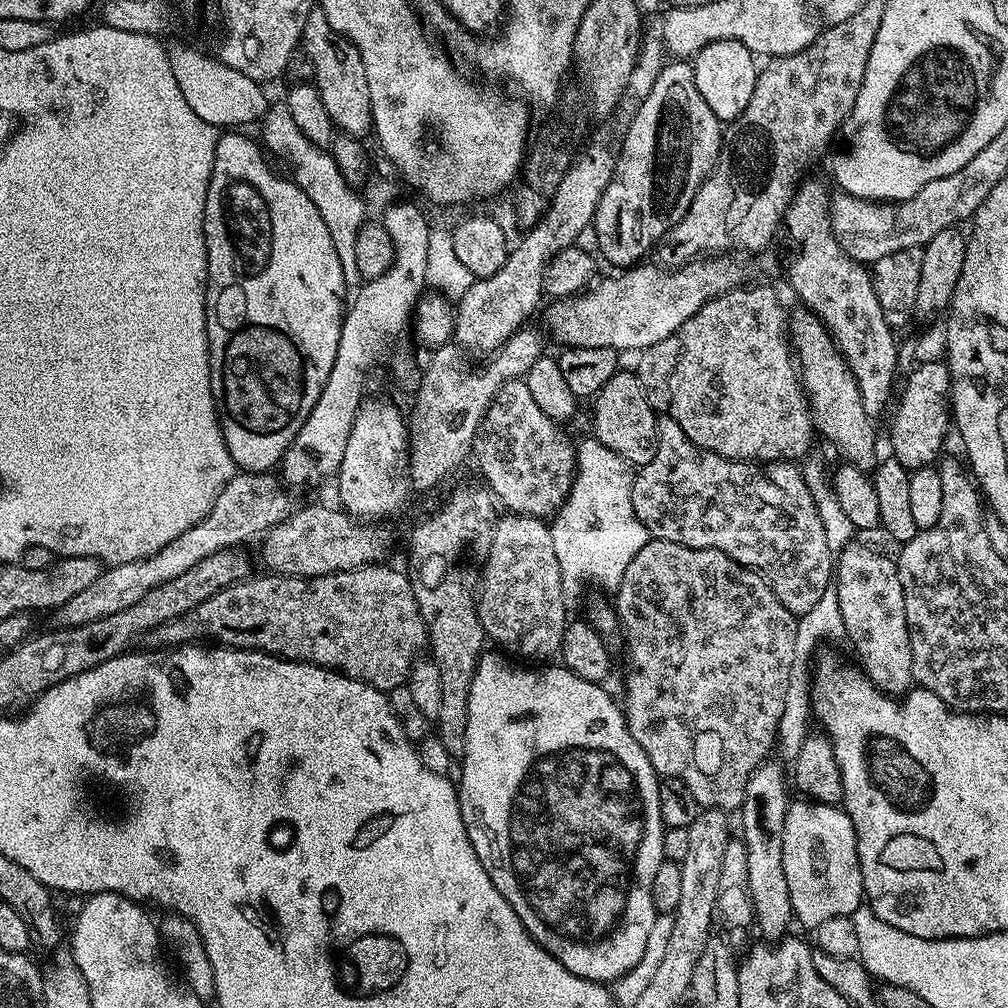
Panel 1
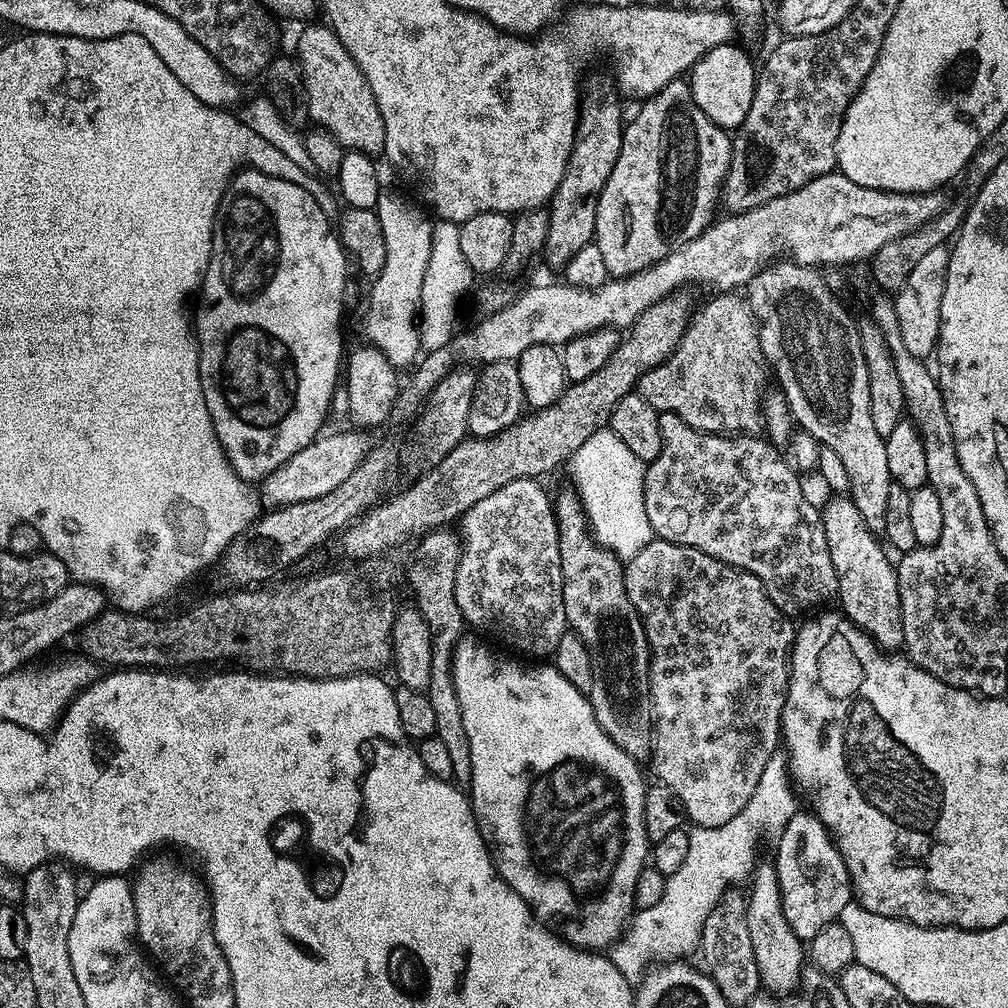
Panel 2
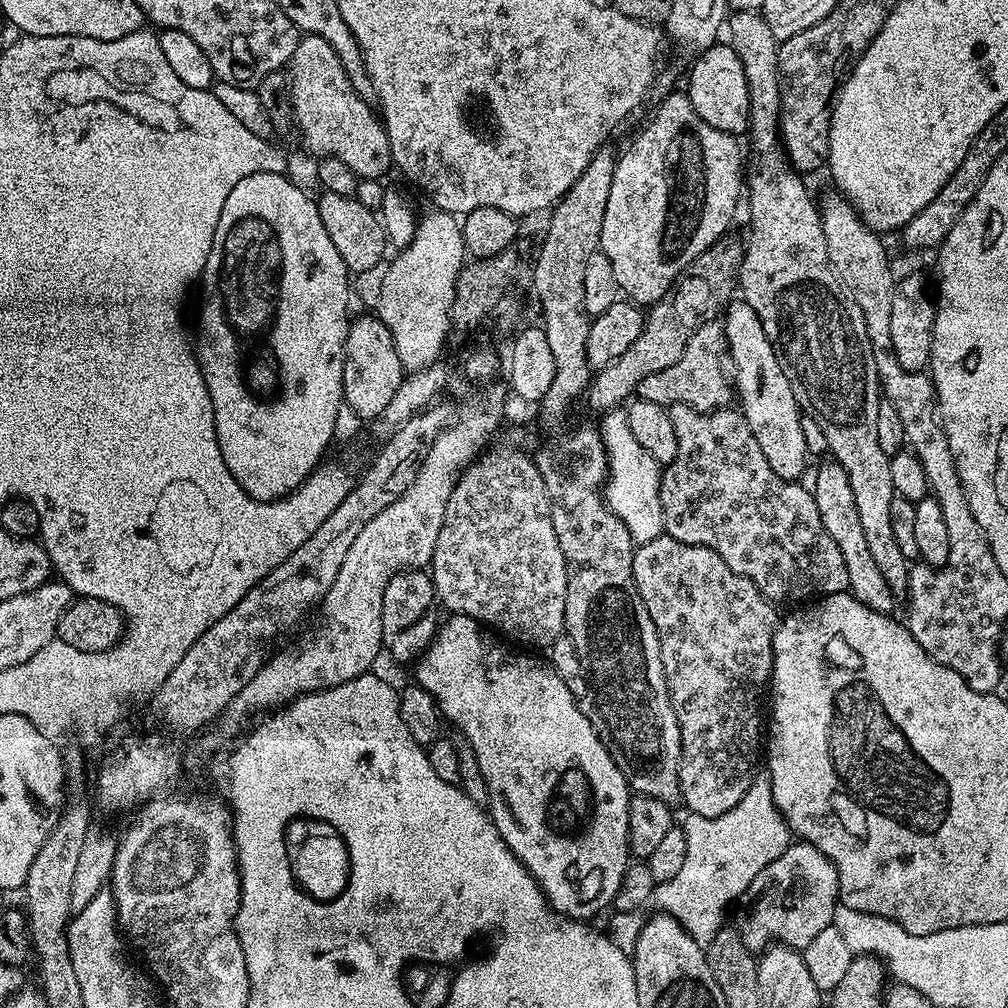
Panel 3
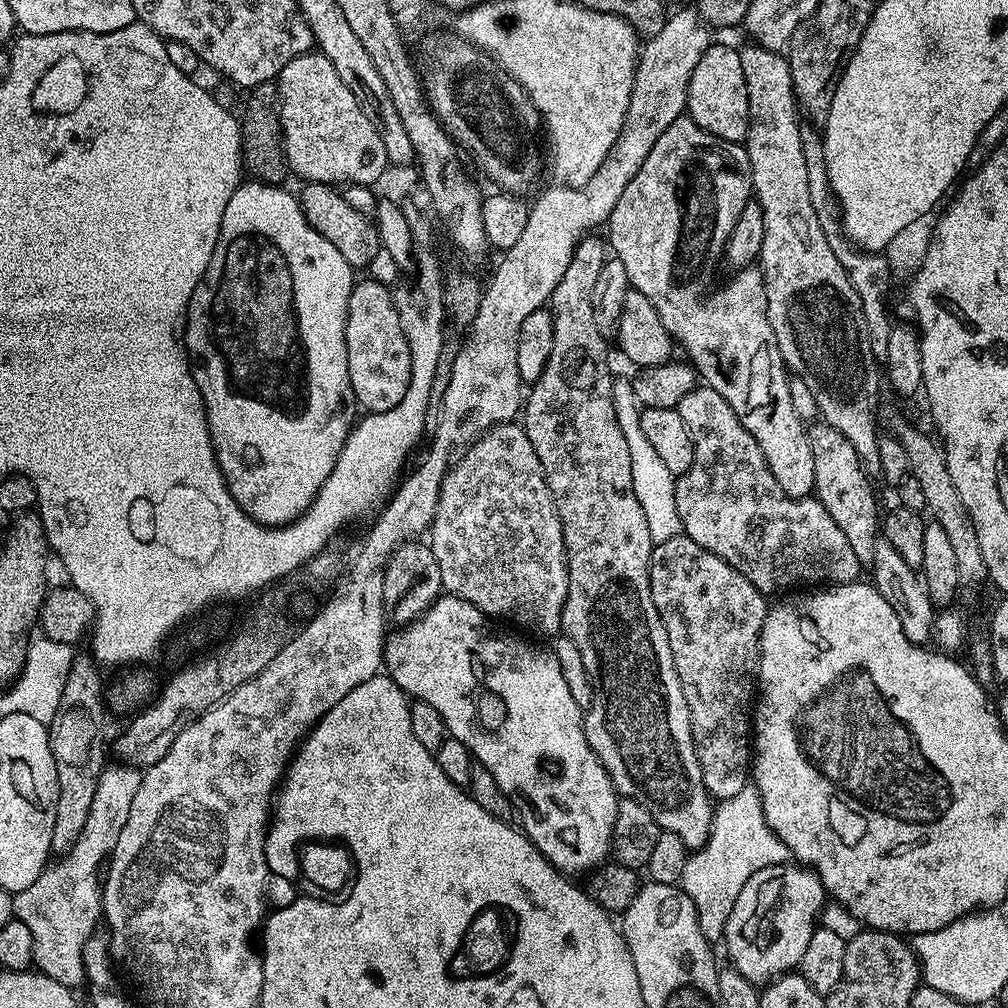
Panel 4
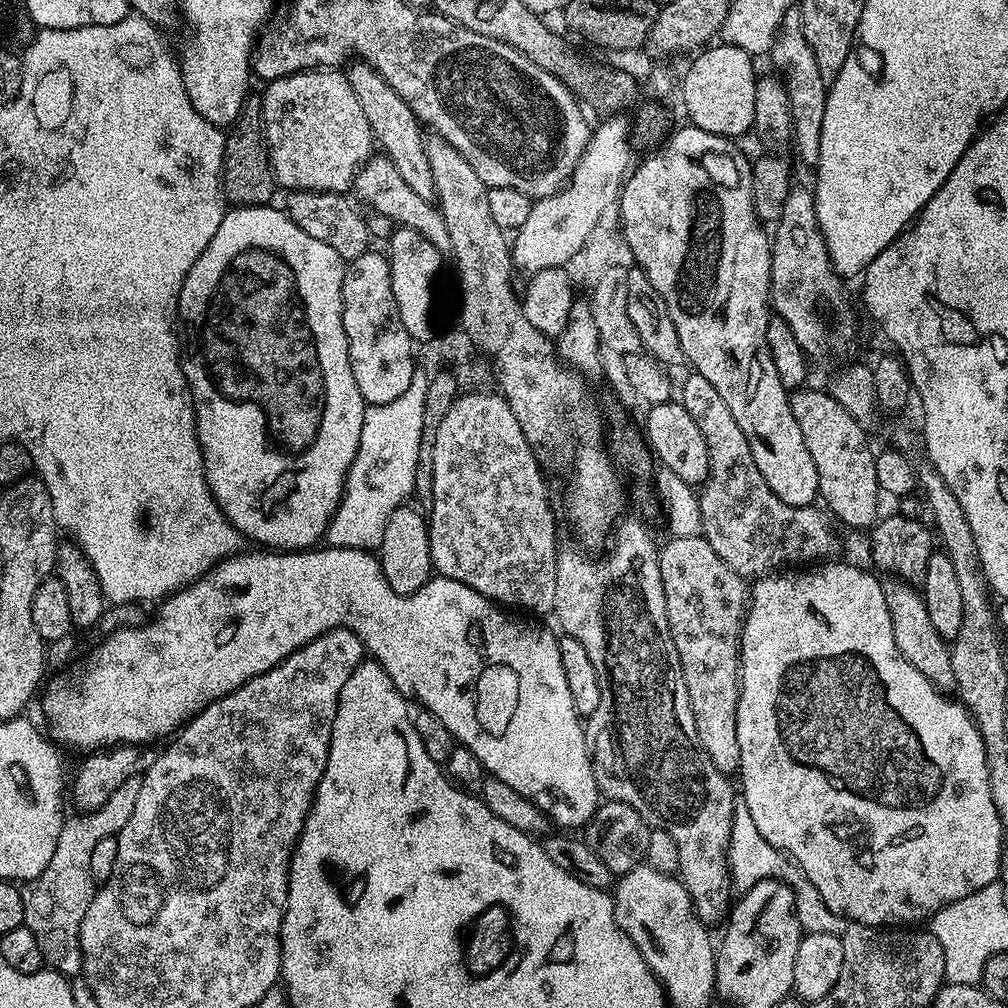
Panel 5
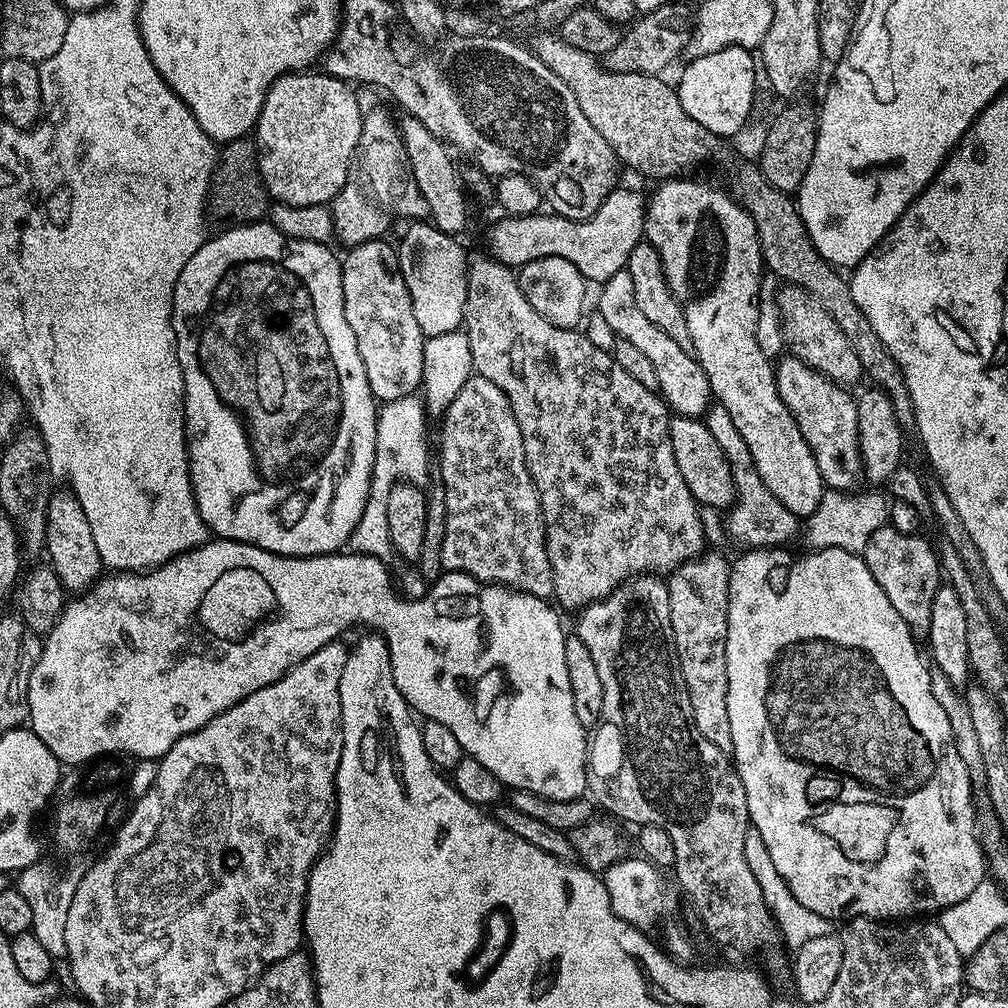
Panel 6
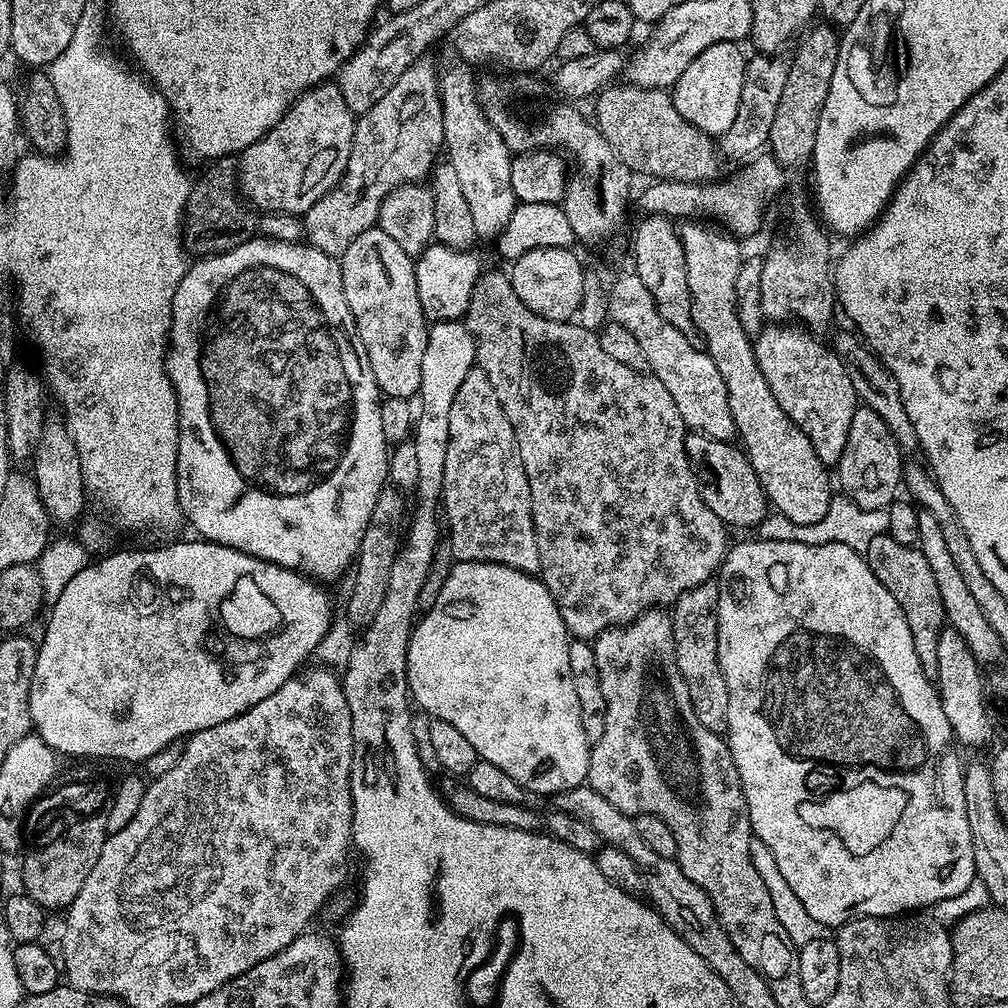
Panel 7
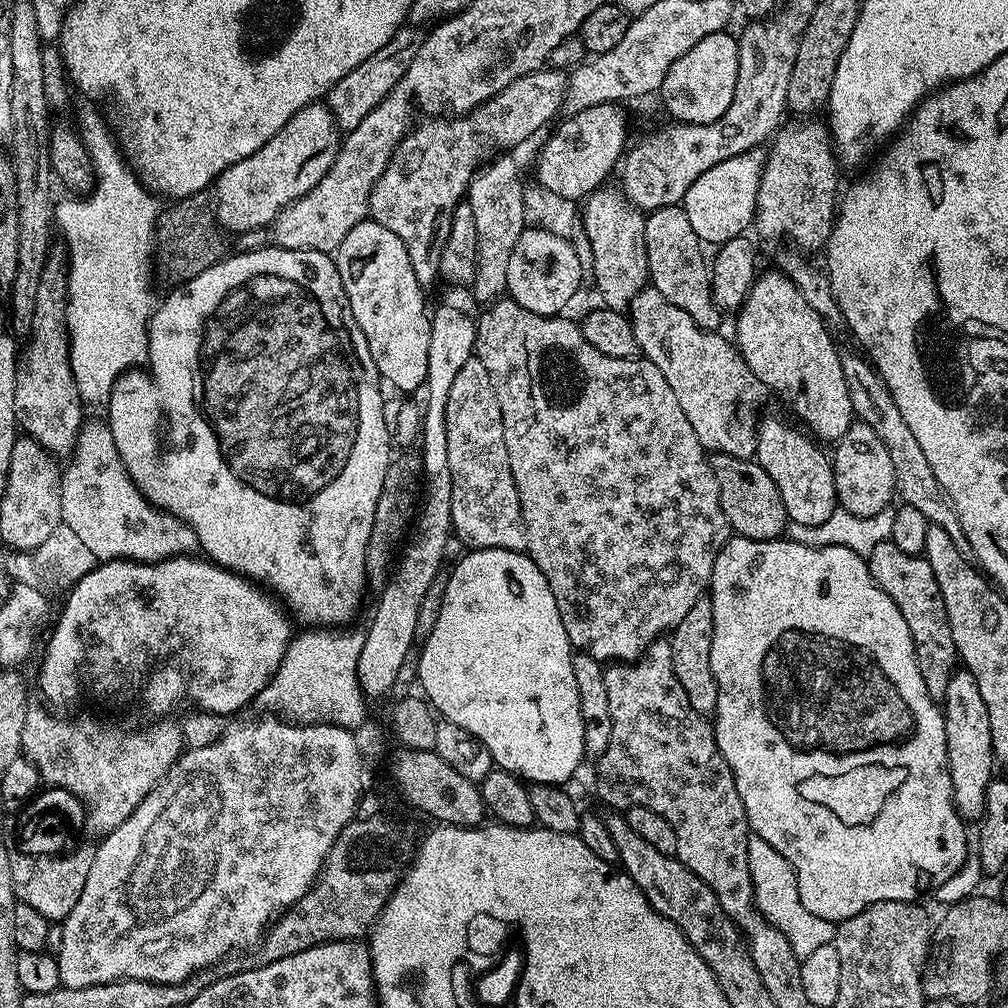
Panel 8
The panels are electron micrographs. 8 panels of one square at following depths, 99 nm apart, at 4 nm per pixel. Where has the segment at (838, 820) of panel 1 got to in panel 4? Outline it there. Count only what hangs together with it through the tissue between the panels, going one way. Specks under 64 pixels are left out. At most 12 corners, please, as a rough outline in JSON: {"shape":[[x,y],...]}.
{"shape":[[811,867],[759,868],[724,923],[757,986],[799,969],[826,893]]}

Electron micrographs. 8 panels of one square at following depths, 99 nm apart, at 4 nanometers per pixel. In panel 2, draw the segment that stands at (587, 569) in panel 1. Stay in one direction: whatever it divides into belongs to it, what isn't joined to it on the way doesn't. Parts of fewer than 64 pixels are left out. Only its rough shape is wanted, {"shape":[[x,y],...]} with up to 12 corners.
{"shape":[[608,426],[566,465],[592,535],[624,562],[654,538],[645,461]]}

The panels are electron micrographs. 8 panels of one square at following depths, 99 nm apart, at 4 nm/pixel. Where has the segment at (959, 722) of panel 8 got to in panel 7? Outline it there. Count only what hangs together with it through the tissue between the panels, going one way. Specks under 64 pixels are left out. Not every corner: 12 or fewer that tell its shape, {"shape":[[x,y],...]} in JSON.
{"shape":[[951,626],[938,638],[942,714],[957,745],[992,736],[982,665]]}

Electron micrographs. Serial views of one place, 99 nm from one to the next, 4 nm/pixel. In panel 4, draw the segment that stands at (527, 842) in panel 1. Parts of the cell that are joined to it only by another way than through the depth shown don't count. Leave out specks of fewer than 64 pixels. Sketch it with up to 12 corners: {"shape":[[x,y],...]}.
{"shape":[[442,594],[384,668],[576,878],[618,799],[555,651]]}

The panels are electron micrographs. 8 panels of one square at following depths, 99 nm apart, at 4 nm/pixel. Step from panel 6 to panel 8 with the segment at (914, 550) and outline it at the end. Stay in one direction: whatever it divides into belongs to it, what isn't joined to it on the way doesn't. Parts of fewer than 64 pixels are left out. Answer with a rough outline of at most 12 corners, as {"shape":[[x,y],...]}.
{"shape":[[879,542],[874,582],[910,626],[918,670],[943,701],[958,657],[923,555]]}

